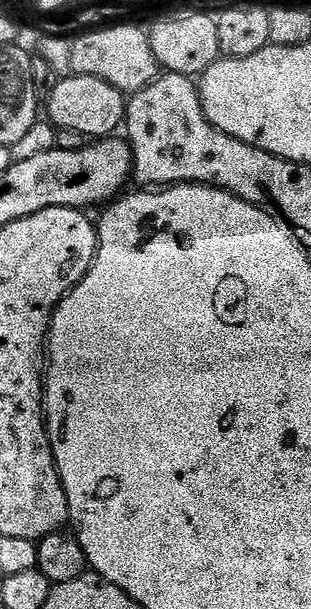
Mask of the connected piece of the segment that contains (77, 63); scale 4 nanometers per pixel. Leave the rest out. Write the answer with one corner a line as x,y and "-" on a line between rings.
113,24
110,28
97,28
94,32
72,37
70,50
72,75
103,78
103,82
126,94
143,90
159,75
149,33
137,24

